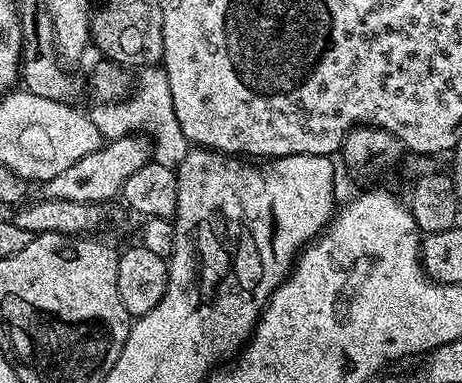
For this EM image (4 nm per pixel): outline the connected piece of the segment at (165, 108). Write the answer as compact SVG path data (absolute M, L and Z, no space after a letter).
M147 66L139 69L137 74L136 85L129 96L117 104L99 105L97 107L99 110L93 111L92 117L96 128L106 140L145 132L152 139L153 161L164 164L164 168L177 171L186 155L188 143L180 132L180 120L176 120L176 108L172 108L172 88L168 88L166 71L158 66Z

